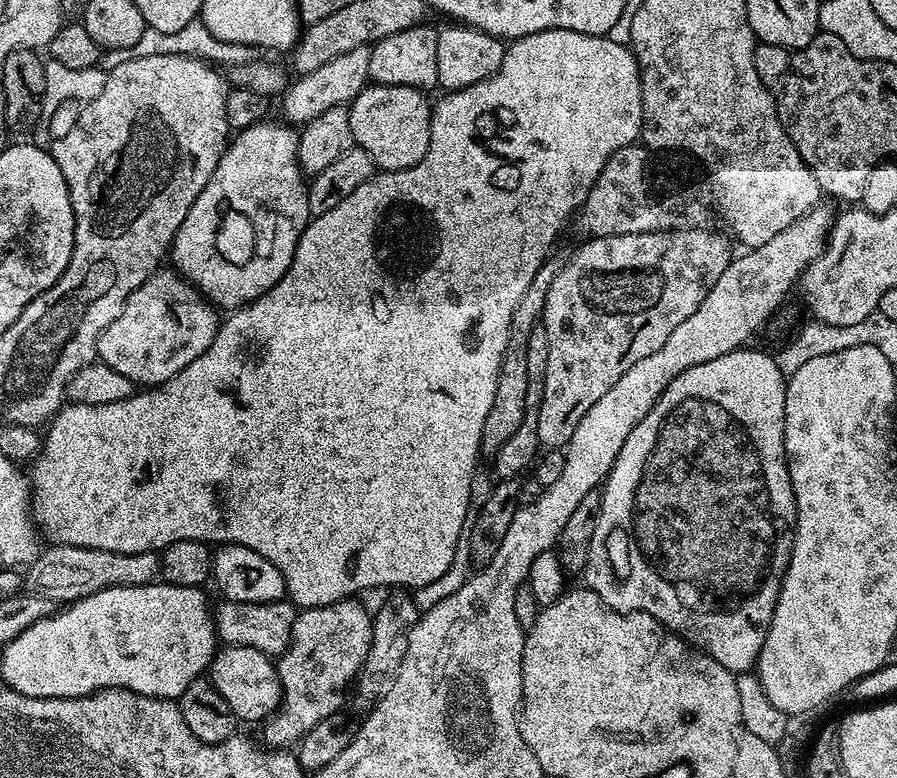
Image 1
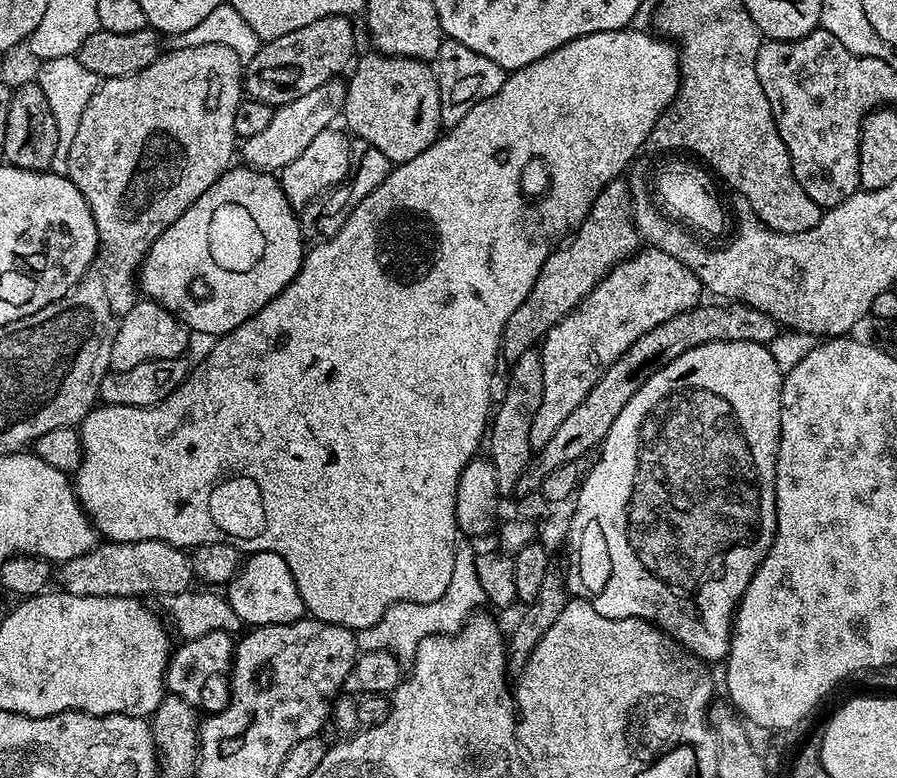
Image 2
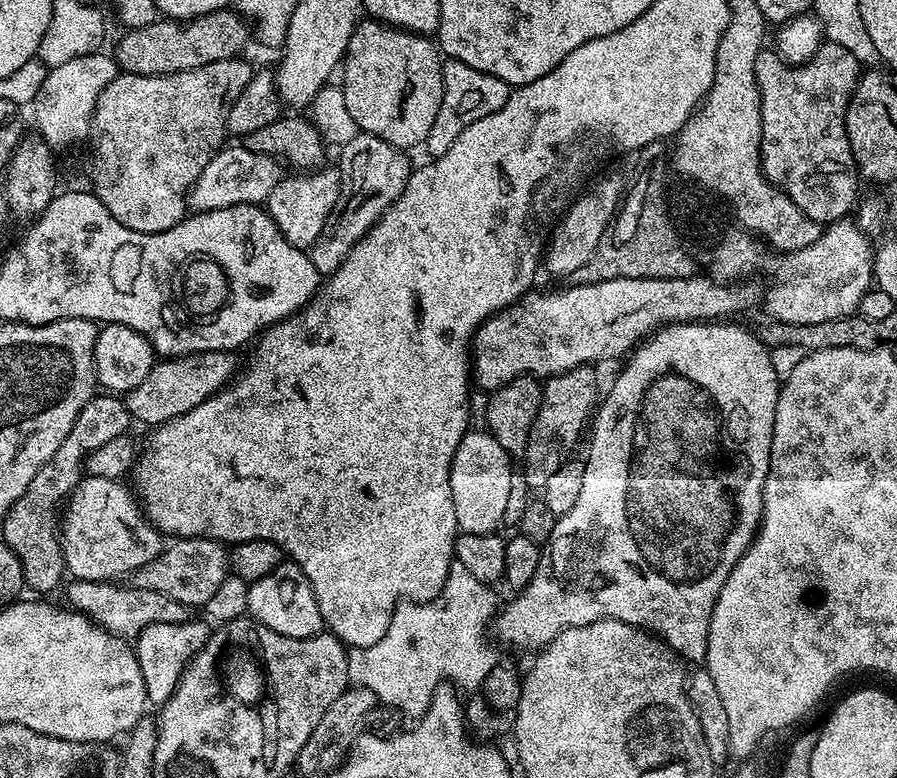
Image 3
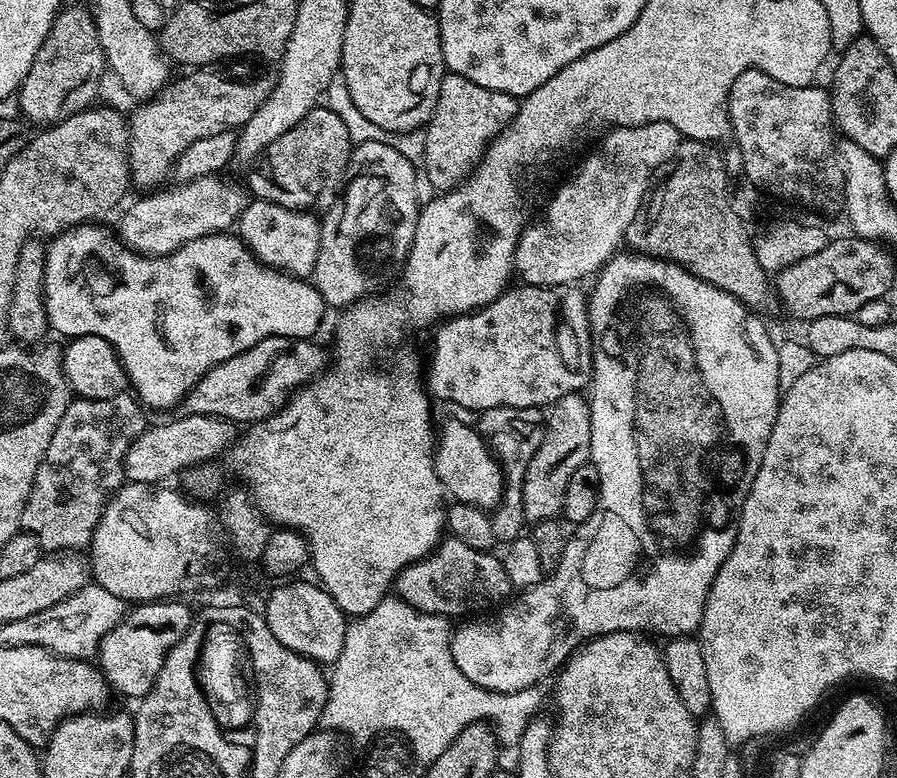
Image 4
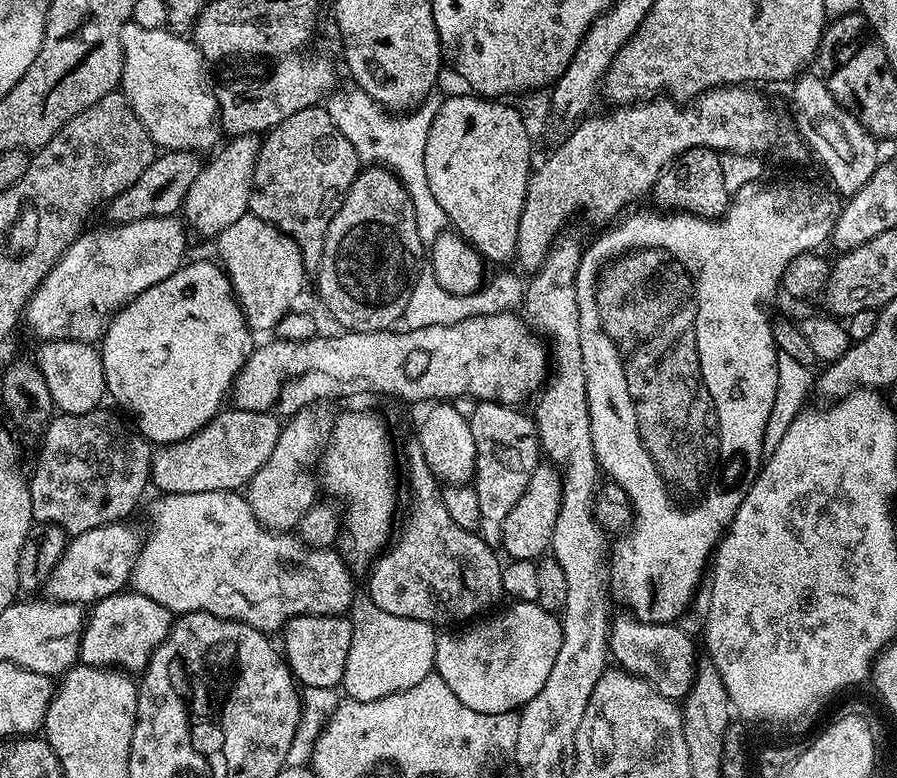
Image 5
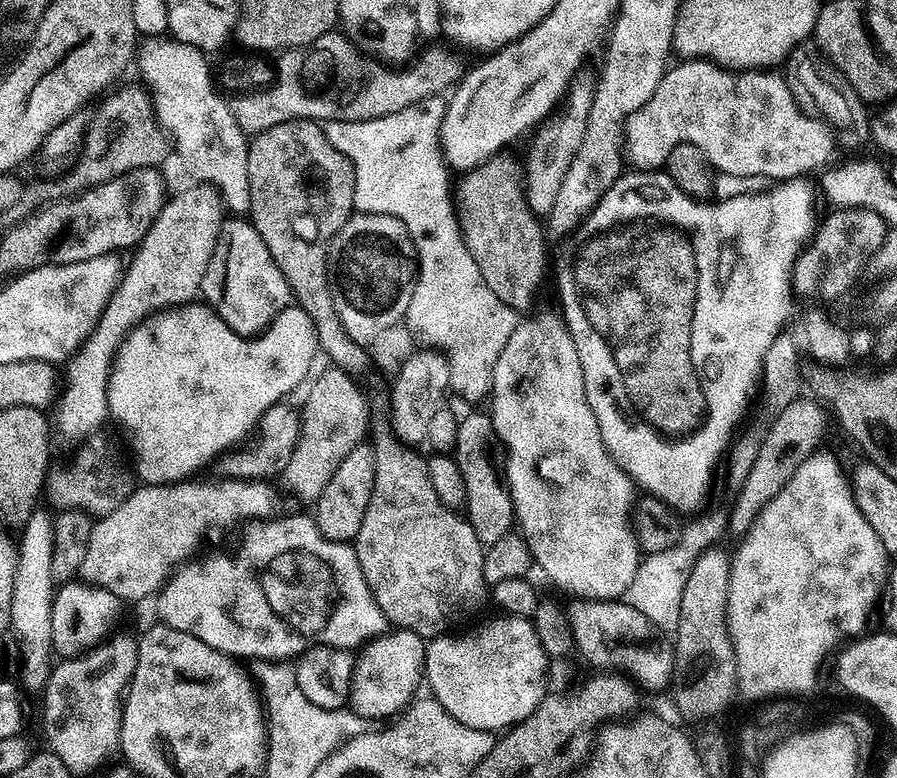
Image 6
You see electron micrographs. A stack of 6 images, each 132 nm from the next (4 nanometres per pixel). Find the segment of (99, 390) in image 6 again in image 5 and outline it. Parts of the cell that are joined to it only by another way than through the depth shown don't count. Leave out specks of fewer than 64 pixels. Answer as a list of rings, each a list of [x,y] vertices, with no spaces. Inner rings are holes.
[[[251,135],[232,136],[229,141],[228,145],[225,143],[211,157],[213,160],[209,164],[207,161],[201,167],[198,178],[194,178],[194,186],[190,186],[182,205],[183,219],[189,225],[192,223],[200,232],[219,234],[226,226],[238,222],[238,218],[242,218],[249,211],[248,199],[252,193],[252,175],[260,153],[260,140]]]

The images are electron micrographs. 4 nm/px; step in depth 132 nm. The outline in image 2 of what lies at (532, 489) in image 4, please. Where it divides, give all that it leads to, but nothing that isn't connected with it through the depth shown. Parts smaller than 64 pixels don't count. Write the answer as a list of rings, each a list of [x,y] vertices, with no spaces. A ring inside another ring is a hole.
[[[651,246],[637,251],[621,264],[615,264],[608,274],[596,283],[587,300],[581,300],[569,316],[563,316],[539,345],[538,351],[542,358],[542,402],[534,414],[534,422],[530,422],[532,449],[540,449],[546,446],[546,442],[550,442],[550,438],[554,438],[554,430],[562,426],[562,421],[573,410],[578,410],[582,398],[590,394],[598,378],[618,357],[626,354],[626,350],[630,350],[630,346],[634,346],[634,342],[638,342],[642,334],[654,330],[654,326],[662,326],[662,322],[686,310],[697,307],[702,300],[700,292],[702,293],[700,279],[689,268],[678,262],[678,258]]]

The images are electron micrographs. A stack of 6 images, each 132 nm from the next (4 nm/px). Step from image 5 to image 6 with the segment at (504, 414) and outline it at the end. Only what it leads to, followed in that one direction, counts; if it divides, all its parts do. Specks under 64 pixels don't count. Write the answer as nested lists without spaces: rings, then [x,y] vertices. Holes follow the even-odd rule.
[[[487,411],[472,412],[461,419],[457,426],[454,459],[458,462],[458,470],[462,470],[462,479],[466,481],[466,502],[463,511],[466,513],[468,525],[478,534],[478,542],[482,545],[498,542],[511,531],[514,526],[514,509],[512,495],[503,483],[496,481],[498,468],[492,465],[492,417]]]

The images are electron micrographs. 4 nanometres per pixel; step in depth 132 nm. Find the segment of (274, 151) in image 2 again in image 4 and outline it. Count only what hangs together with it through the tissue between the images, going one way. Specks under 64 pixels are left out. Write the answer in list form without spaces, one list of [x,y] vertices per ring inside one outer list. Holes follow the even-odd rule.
[[[219,175],[202,176],[181,183],[173,192],[155,191],[144,194],[124,212],[118,236],[133,252],[145,256],[165,256],[178,250],[186,242],[209,236],[215,232],[228,232],[239,221],[246,203],[246,192],[220,180]]]

